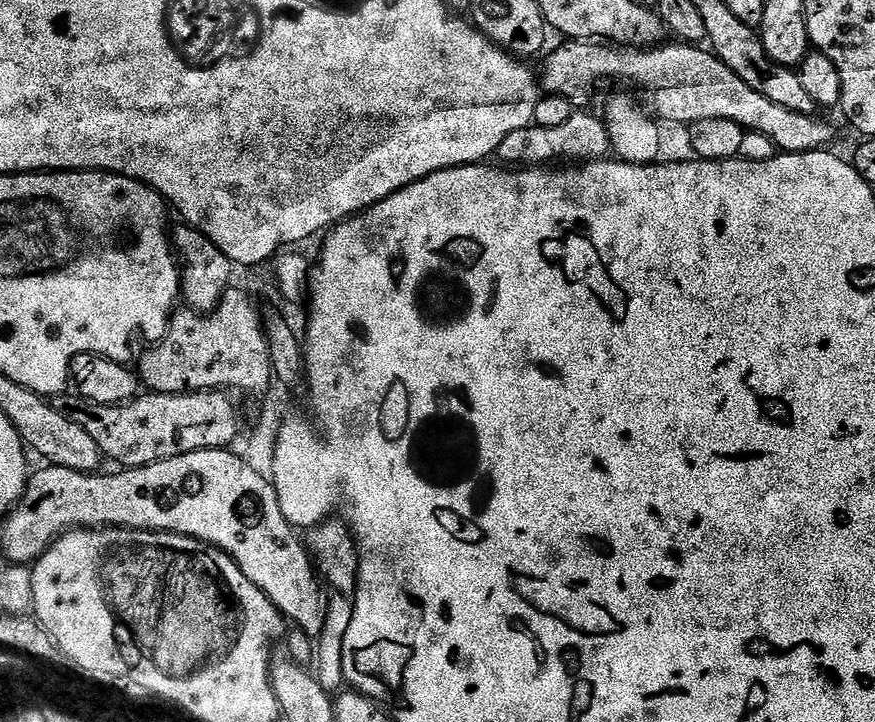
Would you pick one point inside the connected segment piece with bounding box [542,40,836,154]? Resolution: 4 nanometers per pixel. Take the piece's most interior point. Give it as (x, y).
(684, 83)

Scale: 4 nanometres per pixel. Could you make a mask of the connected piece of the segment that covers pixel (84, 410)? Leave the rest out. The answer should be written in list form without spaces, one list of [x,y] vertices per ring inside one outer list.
[[[224,390],[207,392],[179,392],[166,394],[152,392],[140,394],[127,403],[99,405],[79,394],[51,397],[50,403],[74,426],[82,426],[94,442],[98,442],[101,453],[108,456],[121,469],[141,468],[166,458],[178,458],[198,450],[228,448],[236,436],[241,435],[240,412]]]

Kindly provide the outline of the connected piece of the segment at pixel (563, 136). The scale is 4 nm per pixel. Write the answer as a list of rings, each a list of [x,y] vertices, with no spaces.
[[[588,110],[573,111],[570,122],[563,126],[538,128],[529,126],[522,130],[514,130],[502,140],[502,146],[497,148],[497,155],[512,163],[512,166],[548,166],[552,160],[560,162],[587,162],[603,160],[609,155],[612,140],[608,136],[608,125],[599,115],[591,116]]]

